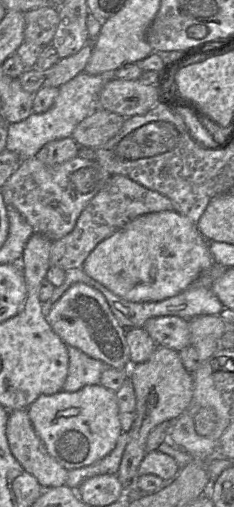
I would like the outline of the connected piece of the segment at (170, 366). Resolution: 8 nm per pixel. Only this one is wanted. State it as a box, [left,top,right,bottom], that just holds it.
[117,345,194,489]

